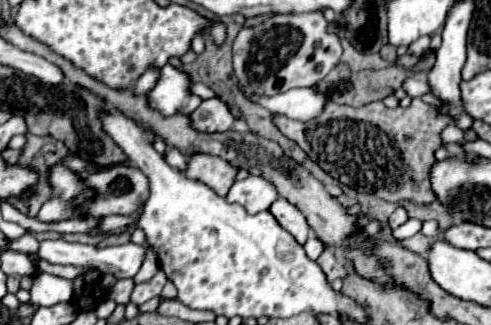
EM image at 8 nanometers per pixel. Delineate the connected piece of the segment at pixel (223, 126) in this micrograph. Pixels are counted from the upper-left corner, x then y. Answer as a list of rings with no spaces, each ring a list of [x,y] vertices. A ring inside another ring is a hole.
[[[220,98],[204,100],[192,114],[192,124],[200,132],[226,132],[232,128],[234,118]]]

